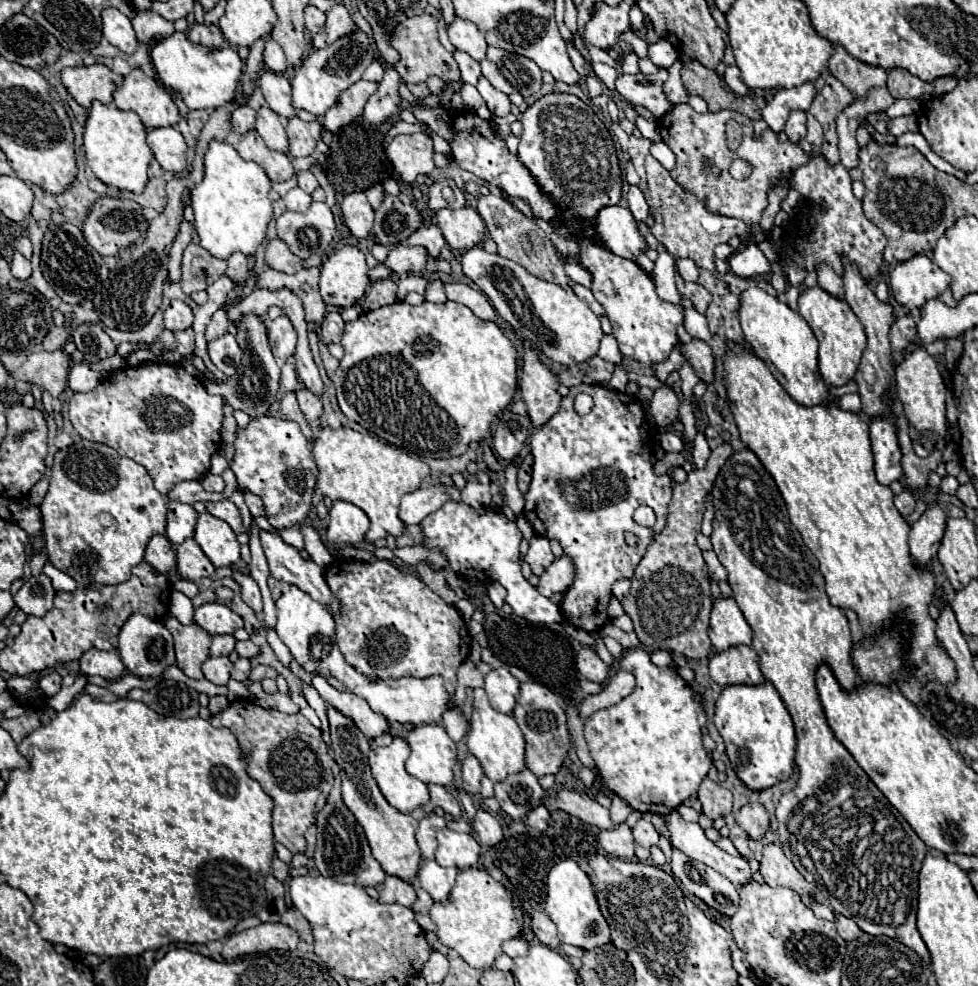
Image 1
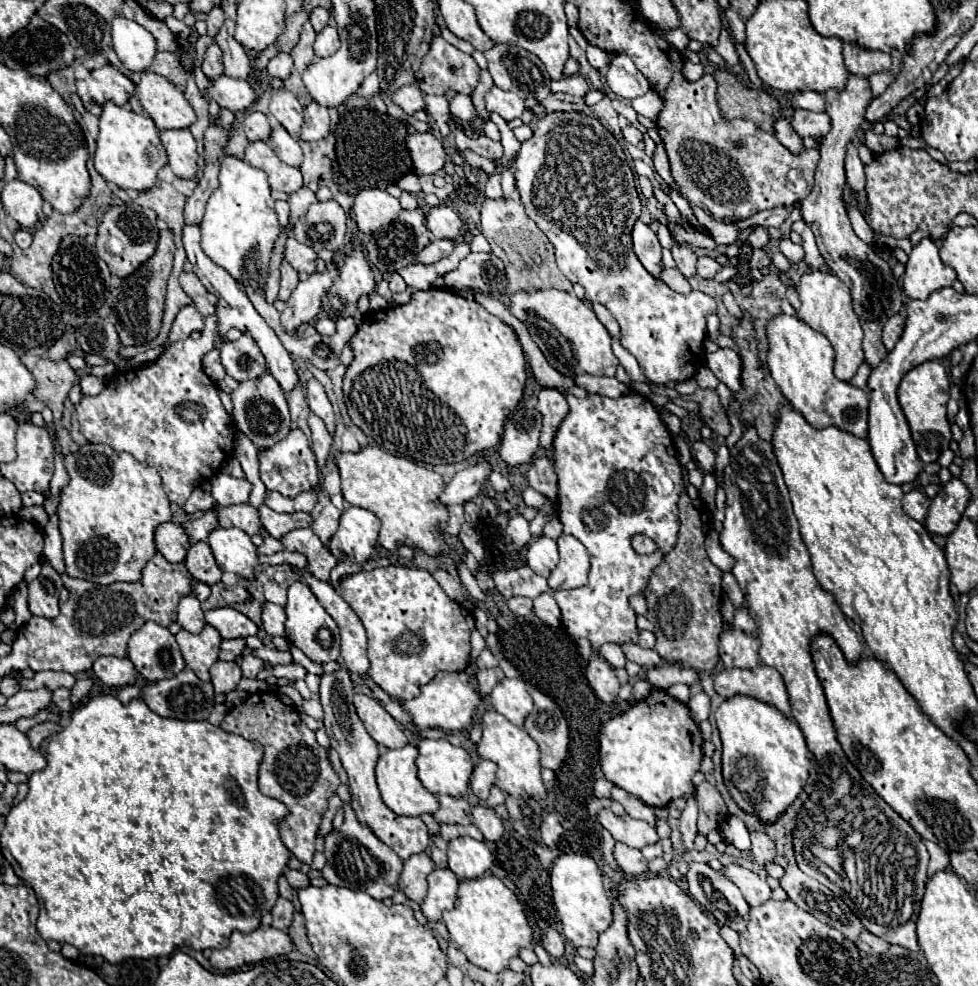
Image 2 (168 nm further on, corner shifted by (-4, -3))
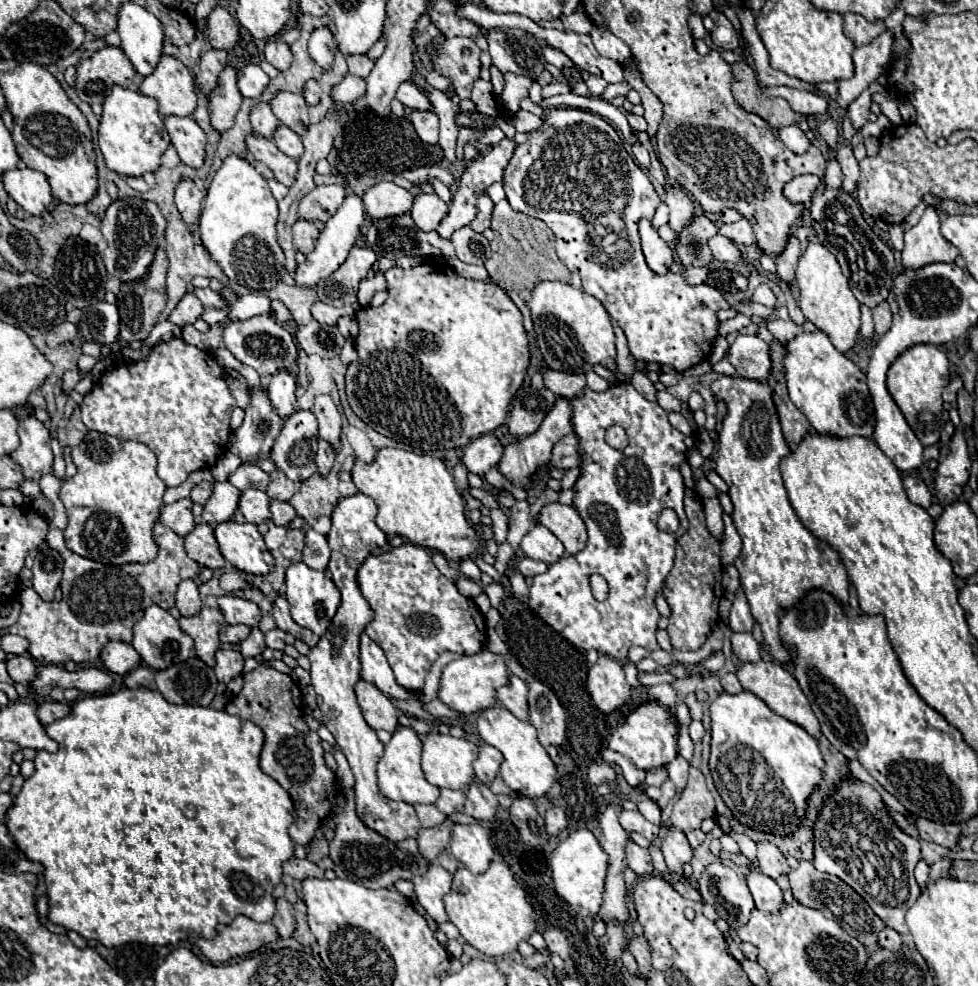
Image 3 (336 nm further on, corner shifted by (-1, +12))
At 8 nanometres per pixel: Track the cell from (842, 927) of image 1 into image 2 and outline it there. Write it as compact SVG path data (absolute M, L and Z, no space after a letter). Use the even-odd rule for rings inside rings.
M865 931L865 933L859 937L857 947L859 947L859 951L869 953L869 955L883 955L883 953L887 953L889 943L887 943L887 941L883 941L881 937L871 935L869 931Z

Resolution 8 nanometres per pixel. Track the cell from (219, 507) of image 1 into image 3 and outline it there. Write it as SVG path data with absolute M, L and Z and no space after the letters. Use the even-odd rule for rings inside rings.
M248 488L240 494L240 502L234 512L234 520L236 522L250 522L250 524L268 522L270 520L268 504L270 504L270 498L266 496L266 492L256 490L256 488Z

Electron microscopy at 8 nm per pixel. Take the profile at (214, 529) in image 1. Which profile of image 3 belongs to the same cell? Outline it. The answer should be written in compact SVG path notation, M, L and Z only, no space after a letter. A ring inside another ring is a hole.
M220 522L214 526L214 536L222 556L238 570L250 574L268 574L274 570L274 558L254 524Z

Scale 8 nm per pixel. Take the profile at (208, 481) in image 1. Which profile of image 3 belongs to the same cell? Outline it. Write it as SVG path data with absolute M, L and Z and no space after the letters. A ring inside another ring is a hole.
M242 464L236 472L232 472L232 474L228 476L228 482L230 482L232 486L236 486L238 490L246 490L246 488L266 490L266 486L268 486L268 474L262 472L258 466Z

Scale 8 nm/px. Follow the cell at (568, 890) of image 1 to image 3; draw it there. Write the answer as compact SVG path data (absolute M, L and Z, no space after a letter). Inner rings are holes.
M590 830L570 832L568 838L564 838L554 848L550 868L552 868L554 890L558 892L558 896L562 896L580 918L594 918L604 902L602 900L604 878L608 870L608 856L600 848L596 836Z

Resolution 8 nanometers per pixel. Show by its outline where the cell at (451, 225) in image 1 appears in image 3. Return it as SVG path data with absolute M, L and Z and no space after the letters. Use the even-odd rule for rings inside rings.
M422 192L414 198L414 206L410 210L414 222L418 224L418 228L422 228L424 232L436 230L438 224L442 222L442 218L448 214L450 204L446 204L442 198L438 198L438 194L434 192Z

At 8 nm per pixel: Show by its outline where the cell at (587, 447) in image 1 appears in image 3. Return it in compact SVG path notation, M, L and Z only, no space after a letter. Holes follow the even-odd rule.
M630 382L612 384L604 392L592 392L586 388L572 404L572 430L578 438L578 454L580 454L580 476L572 486L574 500L572 508L578 510L580 518L588 528L588 544L576 556L562 558L556 564L550 564L544 574L534 578L530 588L530 608L556 632L568 638L576 648L594 648L604 652L616 660L626 660L626 650L630 646L642 646L646 650L656 650L658 642L654 632L658 628L658 610L654 606L656 594L660 594L664 586L664 578L672 570L674 564L674 546L676 540L686 532L688 520L684 514L684 478L678 472L680 462L686 458L684 436L670 426L668 414L656 404L648 402L642 394L634 390ZM610 426L622 426L628 434L628 446L624 450L616 450L606 444L604 432ZM664 508L672 508L678 514L680 528L674 534L664 534L656 528L658 516ZM598 572L606 578L610 592L604 602L594 600L588 584L588 576Z

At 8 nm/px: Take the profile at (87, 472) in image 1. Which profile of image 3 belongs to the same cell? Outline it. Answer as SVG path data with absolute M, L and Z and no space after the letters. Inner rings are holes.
M86 432L84 440L72 448L72 462L76 474L64 480L60 488L60 500L68 516L66 548L102 564L154 560L158 548L152 540L152 528L166 492L166 484L156 474L154 452L140 442Z

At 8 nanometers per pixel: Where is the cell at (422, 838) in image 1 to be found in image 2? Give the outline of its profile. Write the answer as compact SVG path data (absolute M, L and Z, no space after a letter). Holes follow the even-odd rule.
M433 835L431 857L437 863L437 867L447 867L447 841L443 841L439 835Z

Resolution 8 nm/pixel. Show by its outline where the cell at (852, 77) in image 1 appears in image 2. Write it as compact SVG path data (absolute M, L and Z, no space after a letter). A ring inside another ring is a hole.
M843 43L843 59L845 67L853 75L873 75L875 71L887 71L891 67L891 55L883 51L865 49L855 43Z

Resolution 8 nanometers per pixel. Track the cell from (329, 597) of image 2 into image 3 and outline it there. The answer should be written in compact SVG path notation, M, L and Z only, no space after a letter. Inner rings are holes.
M368 634L360 636L360 664L362 664L360 678L372 682L384 694L388 694L392 698L398 698L398 700L410 700L410 698L420 696L420 692L406 690L404 686L400 686L396 682L382 648L376 642L372 642Z

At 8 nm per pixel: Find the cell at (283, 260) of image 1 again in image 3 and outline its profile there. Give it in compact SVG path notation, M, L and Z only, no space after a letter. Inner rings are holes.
M298 220L294 226L292 226L292 244L298 252L302 254L310 254L314 250L314 244L318 240L318 228L314 222L308 222L308 220Z

